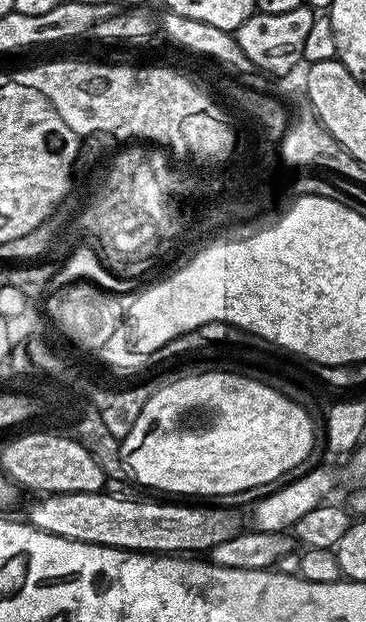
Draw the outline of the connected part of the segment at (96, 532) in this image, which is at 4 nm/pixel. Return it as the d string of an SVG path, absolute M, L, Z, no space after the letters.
M94 493L45 494L28 507L26 521L39 531L54 533L70 541L106 545L123 551L143 551L149 555L208 553L214 545L230 541L242 530L242 523L230 507L187 507L184 501L147 503L144 499L123 499L120 495Z

